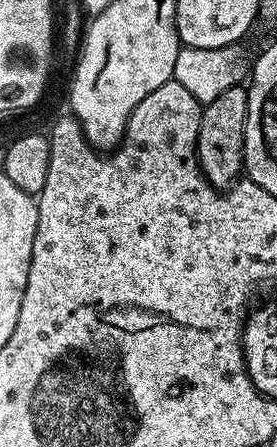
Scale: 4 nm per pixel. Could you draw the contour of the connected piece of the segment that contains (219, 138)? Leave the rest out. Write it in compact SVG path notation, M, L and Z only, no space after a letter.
M236 85L218 94L201 109L196 155L204 177L217 190L227 190L241 179L244 162L245 124L248 117L248 92Z

